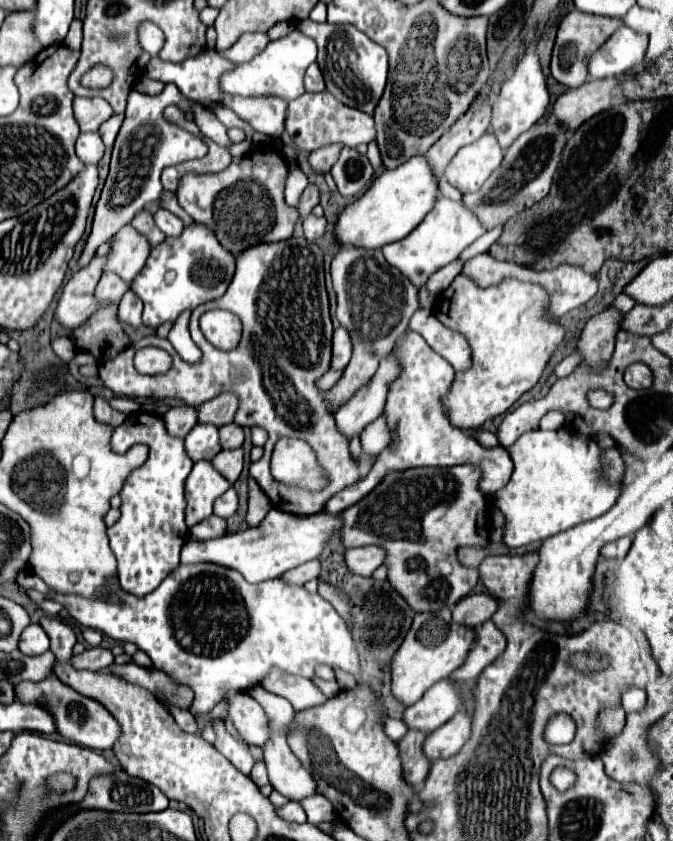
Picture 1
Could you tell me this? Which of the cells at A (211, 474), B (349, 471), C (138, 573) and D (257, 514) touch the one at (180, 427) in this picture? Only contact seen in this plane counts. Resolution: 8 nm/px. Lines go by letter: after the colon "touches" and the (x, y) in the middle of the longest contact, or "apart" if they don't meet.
A: apart
B: touches (190, 405)
C: touches (167, 431)
D: apart

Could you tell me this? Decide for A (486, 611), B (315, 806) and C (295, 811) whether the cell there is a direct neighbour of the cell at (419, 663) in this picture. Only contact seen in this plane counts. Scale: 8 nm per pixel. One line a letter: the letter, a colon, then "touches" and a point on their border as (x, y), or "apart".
A: touches (458, 623)
B: apart
C: apart

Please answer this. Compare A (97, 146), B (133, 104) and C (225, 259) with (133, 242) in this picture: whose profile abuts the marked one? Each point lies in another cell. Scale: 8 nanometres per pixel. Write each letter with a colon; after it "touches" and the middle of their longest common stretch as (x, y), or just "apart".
A: apart
B: touches (119, 229)
C: touches (144, 265)

